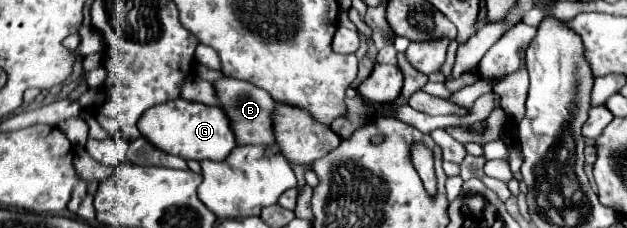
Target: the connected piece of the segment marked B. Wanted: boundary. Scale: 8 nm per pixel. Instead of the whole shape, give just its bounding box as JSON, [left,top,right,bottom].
[212,76,276,146]

